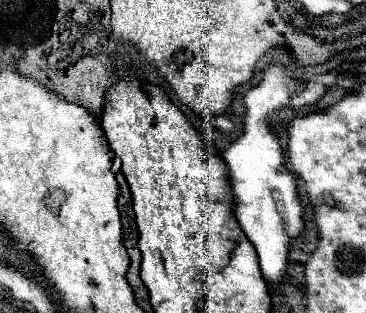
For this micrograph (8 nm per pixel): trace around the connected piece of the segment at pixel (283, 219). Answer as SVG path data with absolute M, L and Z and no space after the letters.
M272 62L264 72L262 82L244 94L244 104L246 104L244 136L238 138L230 148L222 152L222 158L228 164L230 174L232 174L236 218L244 234L248 236L248 240L254 244L258 252L262 276L268 282L282 280L284 270L286 270L286 260L288 260L286 258L288 244L294 236L302 234L304 220L302 220L302 206L296 196L294 178L276 176L276 170L284 164L284 154L274 132L270 130L266 116L282 106L304 106L304 104L318 102L324 94L324 86L328 86L334 78L336 78L336 72L326 72L322 76L316 76L310 82L292 80L288 76L288 66L280 62Z

